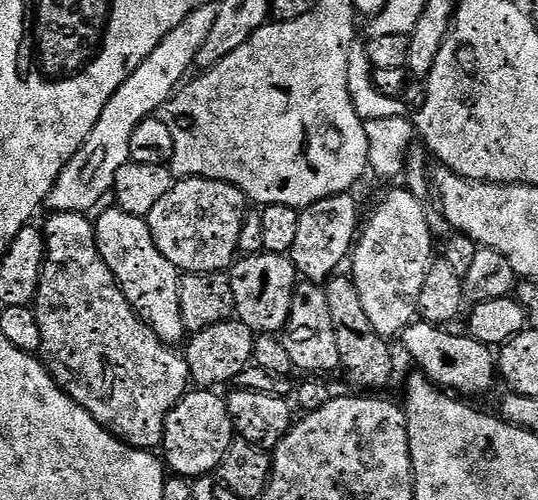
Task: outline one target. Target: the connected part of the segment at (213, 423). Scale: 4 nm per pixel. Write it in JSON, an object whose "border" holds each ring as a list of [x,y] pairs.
{"border":[[[213,391],[186,392],[181,402],[167,415],[163,461],[178,477],[196,479],[212,474],[224,459],[229,444],[235,440],[233,419],[229,415],[226,398],[217,395]]]}

